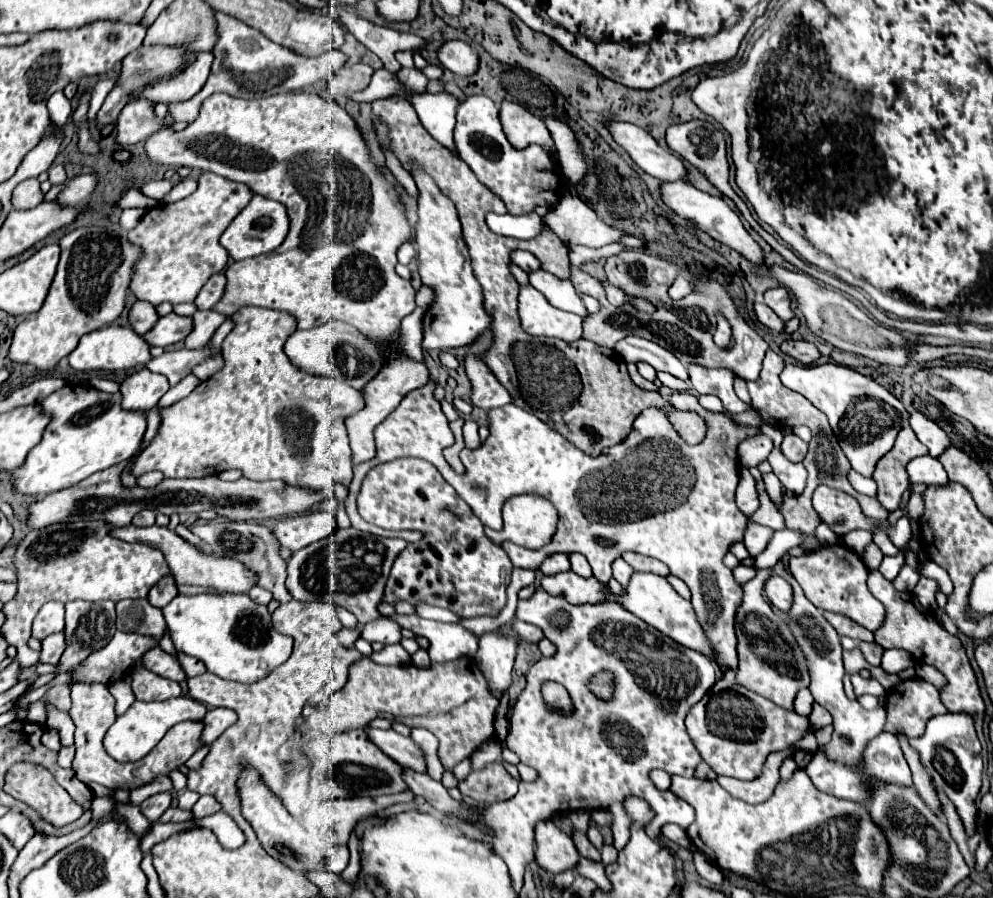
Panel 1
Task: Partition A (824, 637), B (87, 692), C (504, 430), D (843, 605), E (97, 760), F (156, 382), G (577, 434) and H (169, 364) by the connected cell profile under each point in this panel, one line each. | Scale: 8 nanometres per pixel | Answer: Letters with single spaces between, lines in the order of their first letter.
A
B E
C
D
F
G
H

